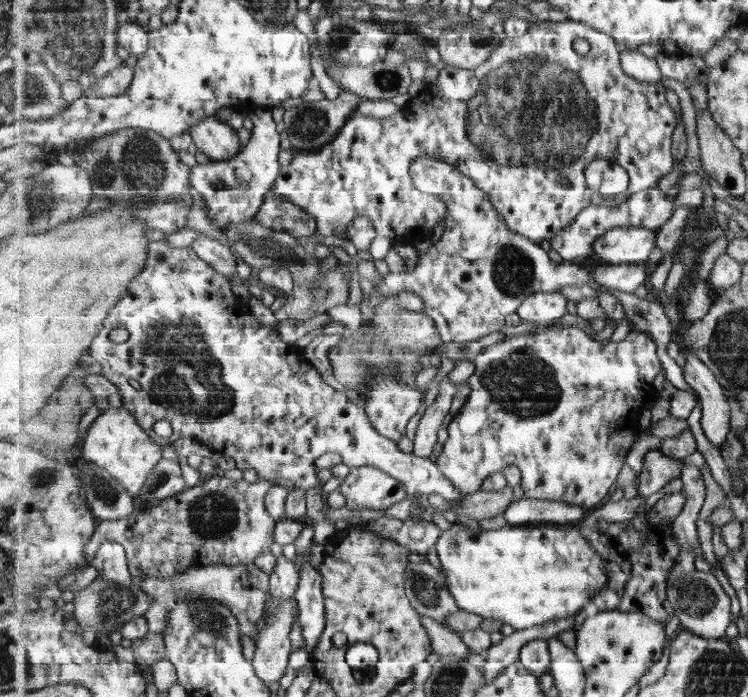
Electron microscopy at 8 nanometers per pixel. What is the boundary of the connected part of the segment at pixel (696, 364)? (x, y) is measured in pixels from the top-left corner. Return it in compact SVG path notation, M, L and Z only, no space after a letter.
M689 348L685 352L684 375L687 384L694 388L700 397L703 432L715 446L721 446L731 432L731 406L725 398L725 386L721 386L713 370Z

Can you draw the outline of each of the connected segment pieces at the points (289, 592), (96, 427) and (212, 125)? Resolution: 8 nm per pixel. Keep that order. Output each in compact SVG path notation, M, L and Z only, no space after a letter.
M281 556L275 571L270 575L270 592L274 600L295 598L300 583L300 572L293 560Z
M123 406L102 411L91 423L82 446L82 458L107 469L127 488L131 496L139 496L147 478L163 459L163 447L144 430L138 418Z
M216 115L206 116L190 129L193 146L211 161L229 160L241 149L241 140L235 128L221 122Z

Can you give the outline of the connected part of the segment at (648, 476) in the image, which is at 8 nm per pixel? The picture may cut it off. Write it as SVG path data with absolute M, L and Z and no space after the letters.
M652 450L645 455L644 466L639 476L638 494L648 497L663 490L673 478L683 474L683 462L665 456L661 450Z

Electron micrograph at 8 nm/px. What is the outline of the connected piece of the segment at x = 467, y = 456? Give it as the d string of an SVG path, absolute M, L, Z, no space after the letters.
M557 326L538 327L536 332L529 332L512 338L507 337L499 343L485 347L485 350L479 356L476 356L473 362L475 371L466 382L471 387L469 398L465 405L461 407L459 414L453 417L453 421L449 424L442 453L436 459L439 468L447 475L447 478L451 479L453 485L465 494L481 491L481 486L483 486L486 478L514 464L520 473L519 485L523 490L524 499L565 501L585 510L597 508L606 502L610 496L611 486L616 484L616 480L621 474L621 468L625 466L629 450L632 449L634 442L642 433L639 428L641 411L650 400L656 402L657 393L655 386L653 386L653 380L659 376L661 370L664 370L664 366L658 355L658 344L652 336L648 333L631 330L623 341L603 345L601 342L593 340L590 334L585 334L577 326L566 328L557 328Z

